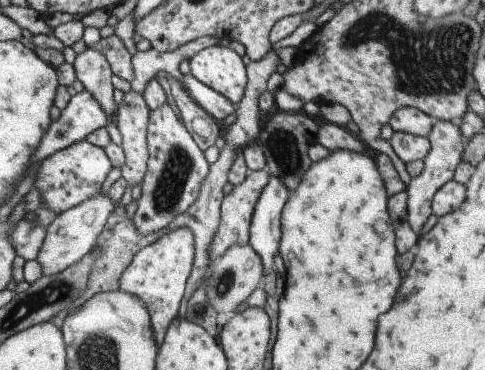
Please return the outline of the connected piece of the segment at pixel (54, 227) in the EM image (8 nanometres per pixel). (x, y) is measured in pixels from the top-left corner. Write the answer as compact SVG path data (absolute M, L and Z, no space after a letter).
M100 193L80 205L67 209L58 214L54 221L48 226L47 232L36 256L36 261L41 265L44 276L60 274L68 266L78 263L97 243L100 233L105 228L110 214L114 211L114 202Z

